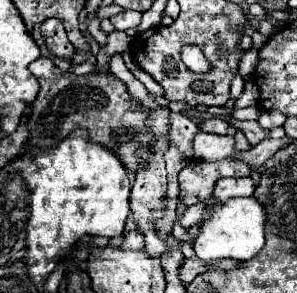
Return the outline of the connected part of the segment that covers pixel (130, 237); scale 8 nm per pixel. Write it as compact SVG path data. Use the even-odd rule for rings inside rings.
M130 231L124 235L124 243L120 245L120 249L144 249L144 235L140 231Z

